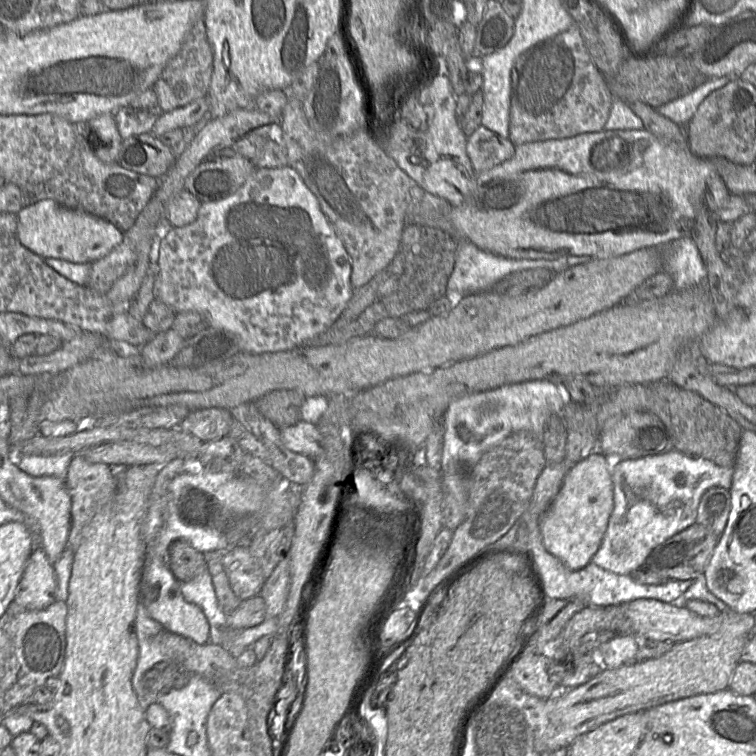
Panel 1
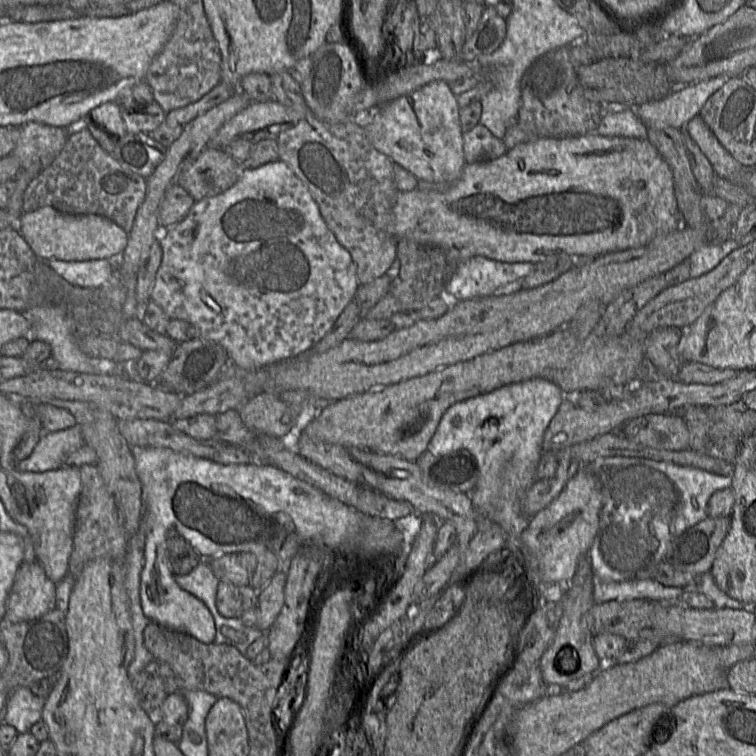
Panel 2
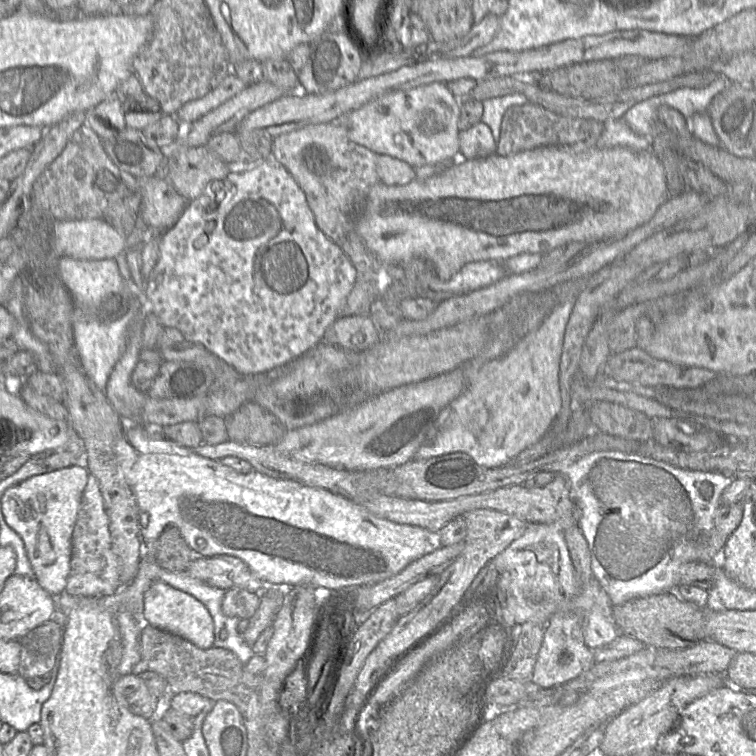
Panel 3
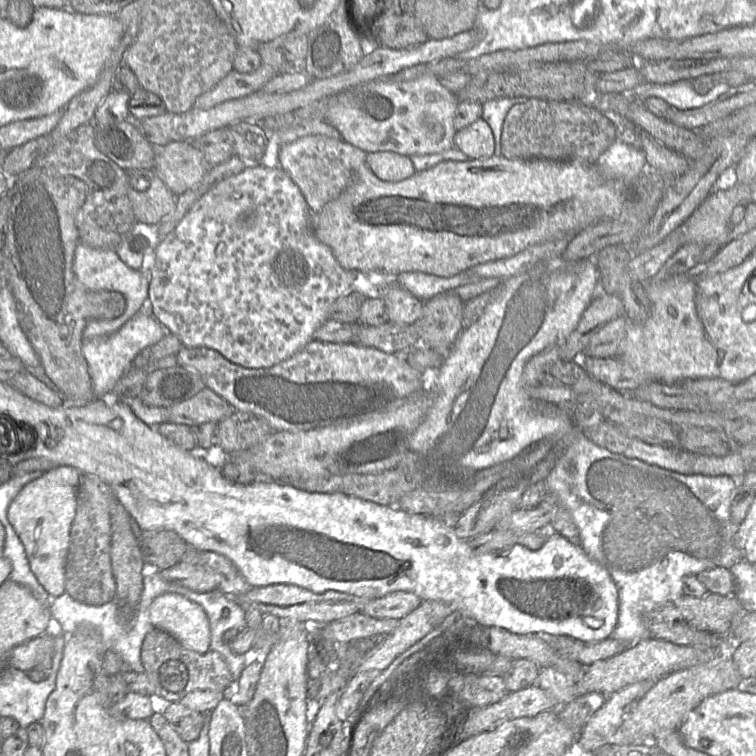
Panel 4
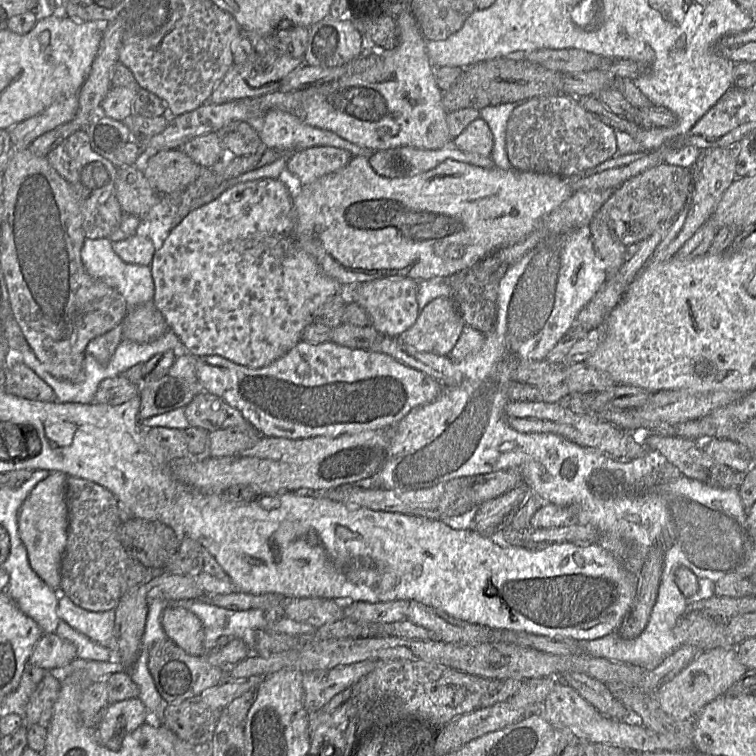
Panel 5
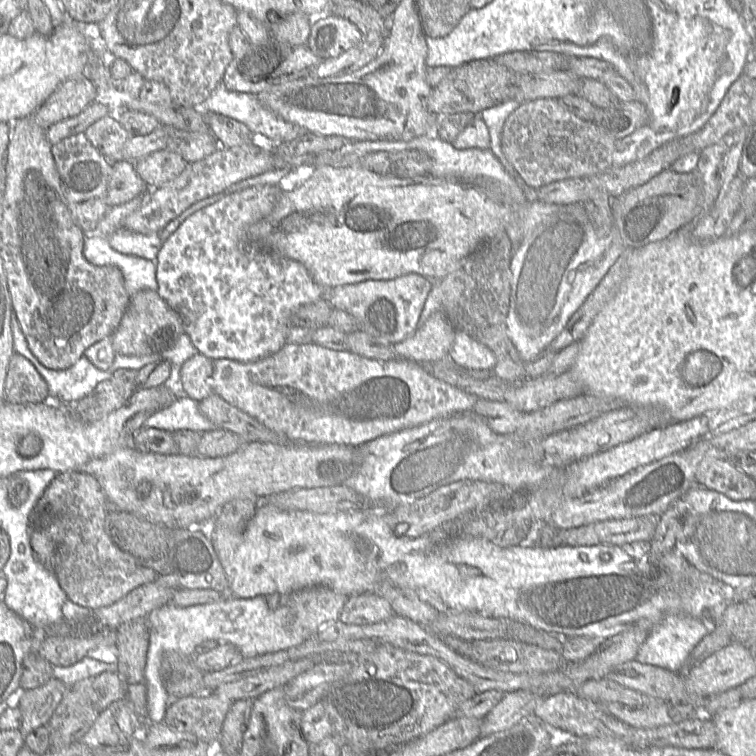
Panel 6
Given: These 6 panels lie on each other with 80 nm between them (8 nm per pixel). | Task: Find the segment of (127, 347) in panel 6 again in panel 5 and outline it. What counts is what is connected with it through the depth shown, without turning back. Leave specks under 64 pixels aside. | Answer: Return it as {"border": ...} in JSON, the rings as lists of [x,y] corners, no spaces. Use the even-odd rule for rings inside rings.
{"border":[[[151,302],[128,311],[122,320],[122,339],[150,343],[169,330],[162,313]]]}

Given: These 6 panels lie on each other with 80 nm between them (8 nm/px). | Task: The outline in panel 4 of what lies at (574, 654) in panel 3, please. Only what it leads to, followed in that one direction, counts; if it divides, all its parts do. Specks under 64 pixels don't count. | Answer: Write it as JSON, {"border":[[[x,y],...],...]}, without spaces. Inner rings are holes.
{"border":[[[553,667],[541,668],[536,685],[562,706],[576,699],[575,681]]]}

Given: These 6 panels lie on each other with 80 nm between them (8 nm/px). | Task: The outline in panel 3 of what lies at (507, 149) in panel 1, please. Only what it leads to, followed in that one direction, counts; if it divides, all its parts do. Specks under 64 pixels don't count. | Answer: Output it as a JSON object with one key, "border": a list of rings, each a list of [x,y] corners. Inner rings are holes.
{"border":[[[482,121],[459,133],[460,154],[466,160],[485,158],[496,154],[498,143],[491,129]]]}

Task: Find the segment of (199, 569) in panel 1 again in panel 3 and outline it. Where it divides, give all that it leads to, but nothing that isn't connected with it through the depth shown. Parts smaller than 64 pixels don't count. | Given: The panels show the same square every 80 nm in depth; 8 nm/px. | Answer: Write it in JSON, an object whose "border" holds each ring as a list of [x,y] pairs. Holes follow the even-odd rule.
{"border":[[[176,527],[166,528],[156,542],[155,562],[169,572],[187,572],[192,561],[197,558],[203,557],[193,552]]]}

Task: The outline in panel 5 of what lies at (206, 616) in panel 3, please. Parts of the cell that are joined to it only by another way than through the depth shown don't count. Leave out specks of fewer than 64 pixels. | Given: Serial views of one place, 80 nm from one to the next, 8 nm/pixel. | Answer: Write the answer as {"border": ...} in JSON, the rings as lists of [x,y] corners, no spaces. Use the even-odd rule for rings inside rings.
{"border":[[[167,607],[161,618],[167,637],[191,655],[204,655],[204,628],[201,620],[182,607]]]}

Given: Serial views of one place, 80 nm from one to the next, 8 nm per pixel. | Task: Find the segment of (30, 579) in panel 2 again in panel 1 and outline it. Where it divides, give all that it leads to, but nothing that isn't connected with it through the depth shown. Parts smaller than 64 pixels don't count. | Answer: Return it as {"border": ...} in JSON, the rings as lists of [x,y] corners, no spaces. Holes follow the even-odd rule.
{"border":[[[40,545],[35,546],[18,584],[14,603],[27,609],[44,609],[56,601],[56,590],[54,564]]]}

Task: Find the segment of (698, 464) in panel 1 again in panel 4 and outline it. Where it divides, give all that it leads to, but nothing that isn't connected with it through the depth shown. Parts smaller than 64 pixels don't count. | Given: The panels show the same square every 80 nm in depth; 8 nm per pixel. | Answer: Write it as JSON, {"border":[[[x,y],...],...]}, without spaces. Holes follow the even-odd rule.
{"border":[[[578,430],[577,451],[569,452],[567,449],[560,449],[561,455],[546,478],[547,496],[551,496],[558,503],[564,506],[572,515],[580,533],[581,546],[590,556],[611,575],[619,593],[619,611],[617,625],[609,639],[634,644],[649,639],[646,616],[659,606],[683,597],[684,577],[697,575],[698,573],[712,568],[730,569],[733,565],[743,560],[741,550],[735,544],[735,535],[740,524],[733,522],[731,518],[732,501],[738,493],[738,478],[727,475],[703,475],[703,474],[682,474],[673,470],[665,469],[657,465],[648,464],[635,458],[628,458],[602,448],[587,439],[581,430]]]}

